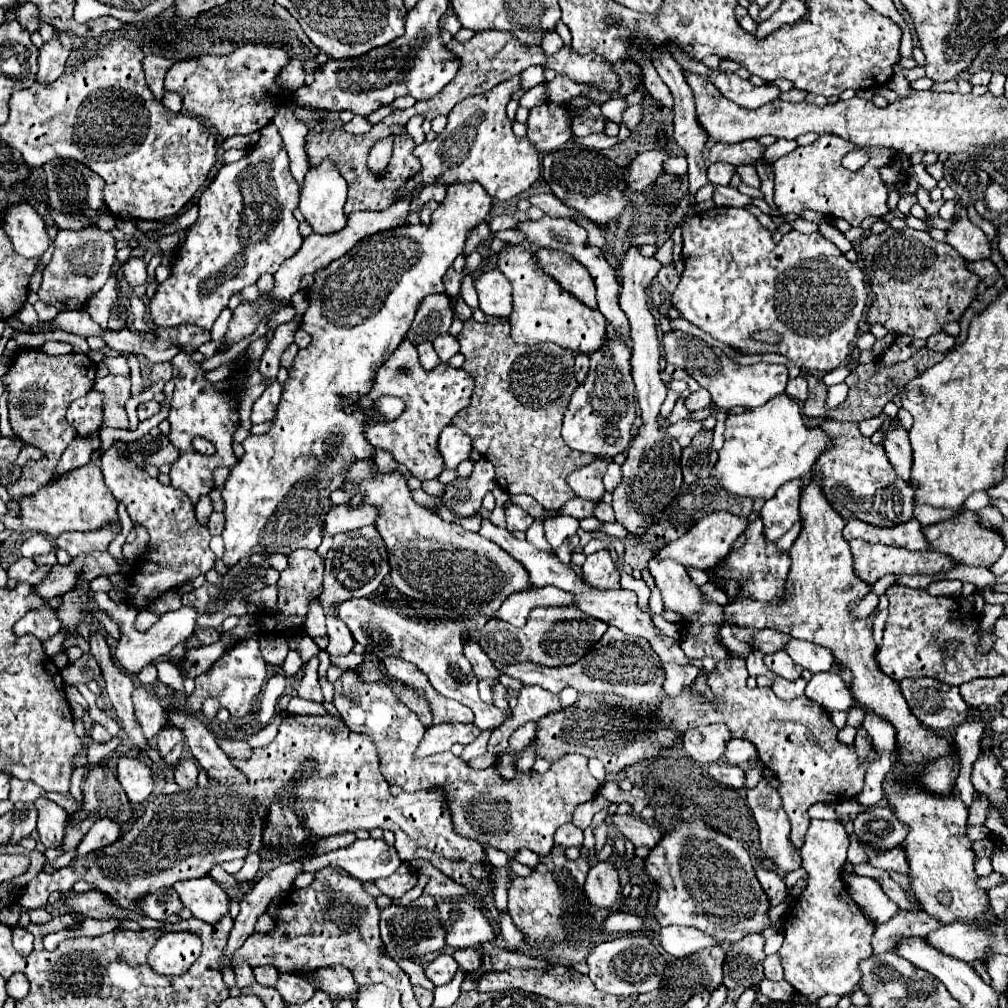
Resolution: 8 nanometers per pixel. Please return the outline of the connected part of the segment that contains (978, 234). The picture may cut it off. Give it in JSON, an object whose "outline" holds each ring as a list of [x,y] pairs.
{"outline":[[[960,206],[958,216],[956,216],[956,222],[946,232],[944,242],[950,244],[968,262],[990,258],[988,238],[986,238],[986,234],[978,226],[974,226],[970,222],[964,206]]]}

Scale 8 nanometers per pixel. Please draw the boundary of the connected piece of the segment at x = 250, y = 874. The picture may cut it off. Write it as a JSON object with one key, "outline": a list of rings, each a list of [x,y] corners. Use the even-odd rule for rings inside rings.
{"outline":[[[259,853],[249,854],[245,858],[244,867],[236,873],[235,878],[240,882],[252,881],[260,870],[261,862],[262,857]]]}

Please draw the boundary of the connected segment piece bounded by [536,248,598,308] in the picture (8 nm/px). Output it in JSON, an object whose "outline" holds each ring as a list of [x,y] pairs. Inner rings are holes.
{"outline":[[[540,248],[536,252],[536,258],[544,268],[544,272],[550,274],[564,290],[574,294],[586,306],[598,308],[594,280],[578,260],[574,260],[570,254],[562,250],[548,250],[548,248]]]}

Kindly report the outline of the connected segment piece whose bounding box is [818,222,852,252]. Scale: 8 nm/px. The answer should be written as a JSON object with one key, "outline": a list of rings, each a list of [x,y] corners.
{"outline":[[[822,222],[822,224],[818,226],[818,232],[820,232],[824,238],[828,238],[830,242],[834,242],[834,244],[840,248],[840,252],[848,252],[848,250],[852,248],[850,240],[846,240],[846,236],[844,236],[836,226],[832,226],[832,224],[828,224],[828,222]]]}

